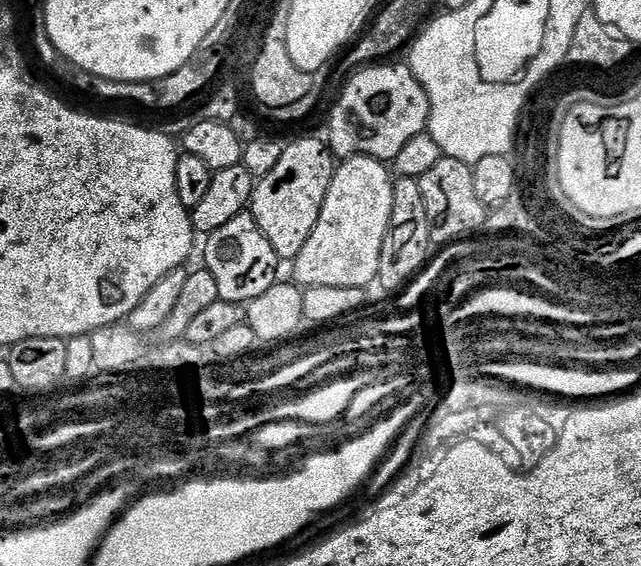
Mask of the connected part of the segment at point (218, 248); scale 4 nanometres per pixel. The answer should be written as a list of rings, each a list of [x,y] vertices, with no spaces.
[[[253,210],[242,214],[238,222],[226,226],[222,234],[211,237],[208,244],[207,267],[222,282],[225,297],[230,300],[257,300],[270,286],[278,283],[276,264],[278,257],[274,245],[270,242],[270,234],[266,234],[266,226],[262,226],[259,211]]]

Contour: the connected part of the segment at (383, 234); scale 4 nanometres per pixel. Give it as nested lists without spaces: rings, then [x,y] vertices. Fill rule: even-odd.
[[[355,156],[343,161],[332,173],[332,185],[326,194],[316,231],[310,234],[306,246],[302,246],[296,255],[295,283],[304,288],[368,288],[375,285],[380,274],[382,246],[388,237],[393,210],[394,176],[385,161],[376,160],[372,156]]]

